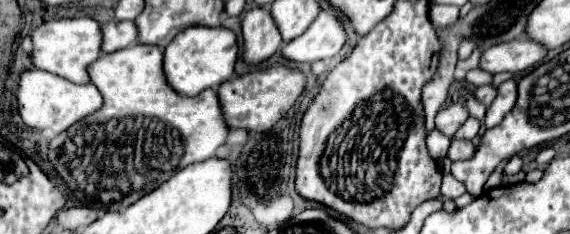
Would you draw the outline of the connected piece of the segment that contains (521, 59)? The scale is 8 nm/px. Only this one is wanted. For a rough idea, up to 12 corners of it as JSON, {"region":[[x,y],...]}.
{"region":[[528,37],[482,53],[488,73],[520,73],[542,63],[548,49]]}

